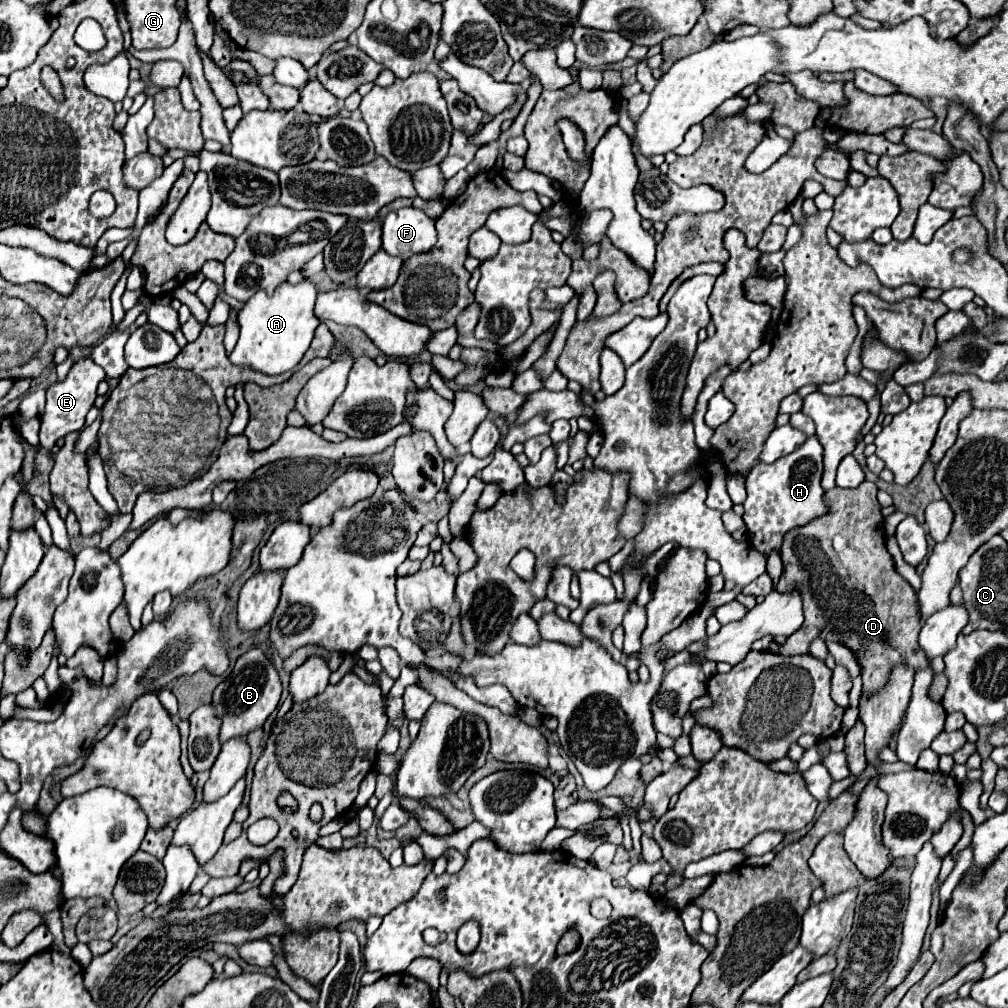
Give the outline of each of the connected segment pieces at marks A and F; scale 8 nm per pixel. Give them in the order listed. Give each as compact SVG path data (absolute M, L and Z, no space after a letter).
M308 278L296 286L284 282L272 296L266 296L264 290L256 292L238 312L240 338L228 356L232 364L248 364L264 374L280 374L294 368L310 348L314 330L320 324L320 320L314 316L316 294L316 286Z
M416 208L390 212L382 224L382 248L390 256L408 260L414 254L432 250L436 244L434 220Z

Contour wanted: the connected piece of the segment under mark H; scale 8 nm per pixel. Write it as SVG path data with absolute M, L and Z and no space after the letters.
M816 436L806 438L796 452L790 452L788 456L782 456L780 460L772 464L758 462L750 474L748 474L748 498L744 502L744 522L748 528L750 544L762 552L768 554L770 550L782 546L782 536L792 530L794 526L808 524L808 520L814 520L816 516L824 514L824 502L822 502L822 448L820 440Z

